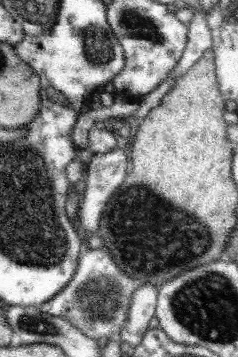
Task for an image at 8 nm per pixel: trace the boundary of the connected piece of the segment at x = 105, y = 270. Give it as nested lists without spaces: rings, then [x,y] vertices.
[[[88,249],[79,257],[78,271],[72,281],[53,300],[40,307],[47,315],[66,318],[90,338],[98,340],[100,337],[107,337],[111,340],[117,338],[123,327],[126,327],[127,320],[130,319],[131,300],[137,289],[137,281],[119,271],[109,253],[101,249]]]

